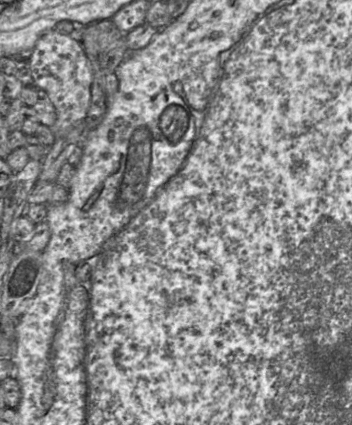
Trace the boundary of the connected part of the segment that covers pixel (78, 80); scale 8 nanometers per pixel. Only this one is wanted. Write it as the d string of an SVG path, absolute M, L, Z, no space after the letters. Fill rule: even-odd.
M53 29L36 41L34 48L27 54L27 65L35 84L47 93L55 107L56 121L49 128L56 140L87 116L92 85L90 62L76 36L62 35Z

